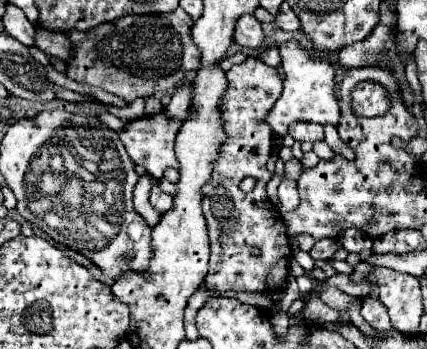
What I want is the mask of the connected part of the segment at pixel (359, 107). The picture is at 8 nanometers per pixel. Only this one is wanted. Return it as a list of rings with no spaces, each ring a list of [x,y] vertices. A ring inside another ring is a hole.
[[[359,83],[353,91],[353,111],[359,117],[377,117],[389,109],[387,91],[379,83]]]

